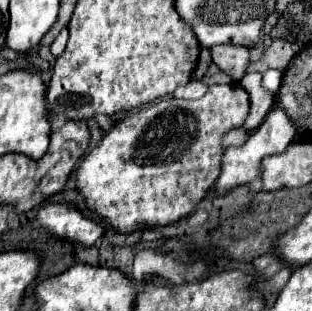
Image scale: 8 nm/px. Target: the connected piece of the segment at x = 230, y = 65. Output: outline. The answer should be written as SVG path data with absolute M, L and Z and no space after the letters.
M219 44L211 48L211 58L223 72L227 72L235 82L239 82L247 72L249 50L237 44Z

